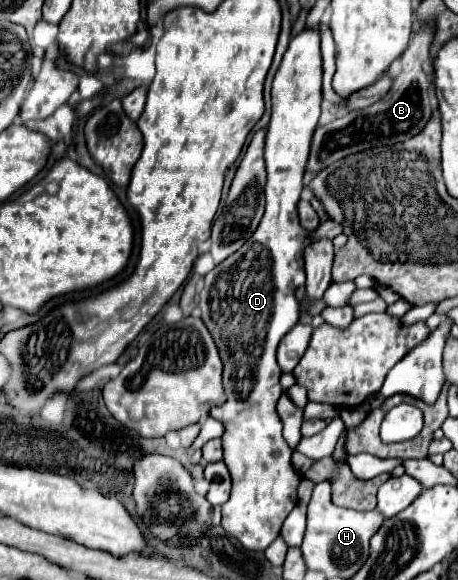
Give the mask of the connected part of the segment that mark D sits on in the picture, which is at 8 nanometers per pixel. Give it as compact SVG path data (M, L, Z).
M303 28L299 34L295 34L289 42L287 52L283 54L281 66L273 78L271 88L271 120L267 126L265 136L265 170L267 170L267 182L265 182L265 214L251 236L247 244L235 256L229 256L223 260L223 264L217 264L207 276L205 286L199 294L199 308L201 318L205 326L209 328L221 360L223 360L223 386L227 394L227 402L223 406L217 406L211 410L211 416L219 420L225 426L225 432L221 436L223 444L223 462L229 468L229 474L233 478L231 498L223 504L223 522L221 526L235 536L245 548L249 550L265 550L281 532L281 526L289 512L297 504L297 486L301 482L301 474L291 464L291 448L281 436L281 418L277 414L277 400L281 396L281 368L277 364L277 346L281 338L299 322L301 304L295 296L295 290L305 286L305 262L303 262L303 248L309 230L305 230L299 224L297 216L297 202L301 198L303 190L303 174L305 164L311 148L311 136L315 132L319 112L321 112L321 80L323 80L323 68L321 68L321 38L319 28Z

